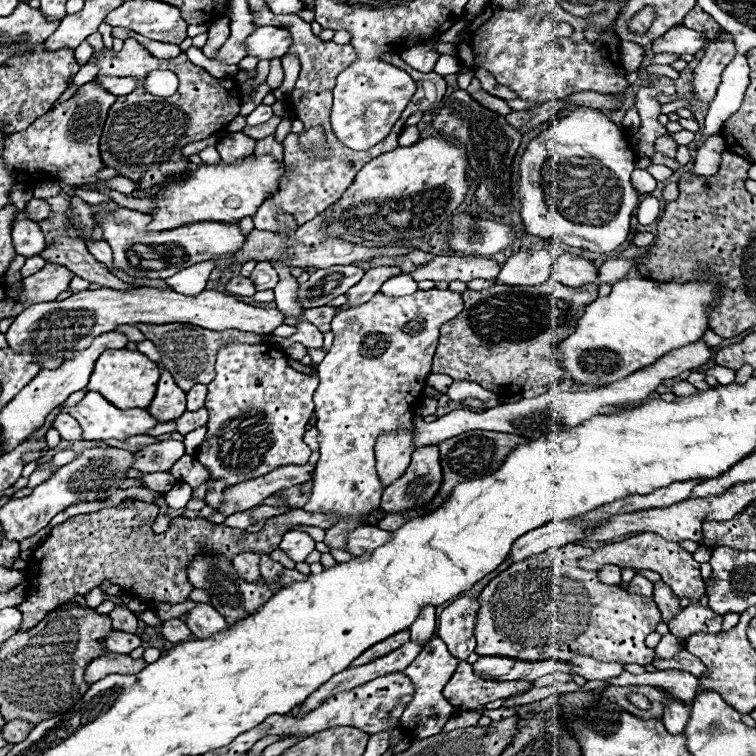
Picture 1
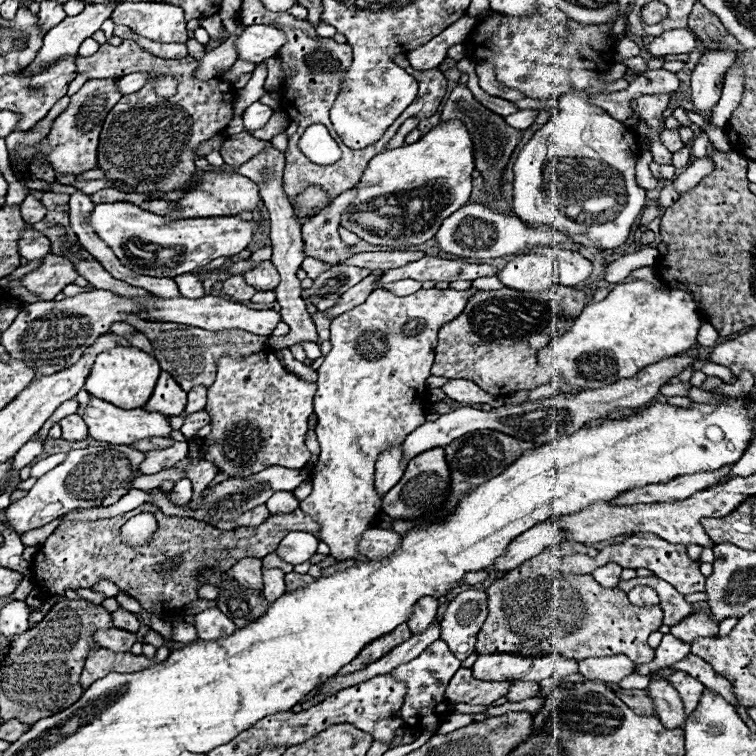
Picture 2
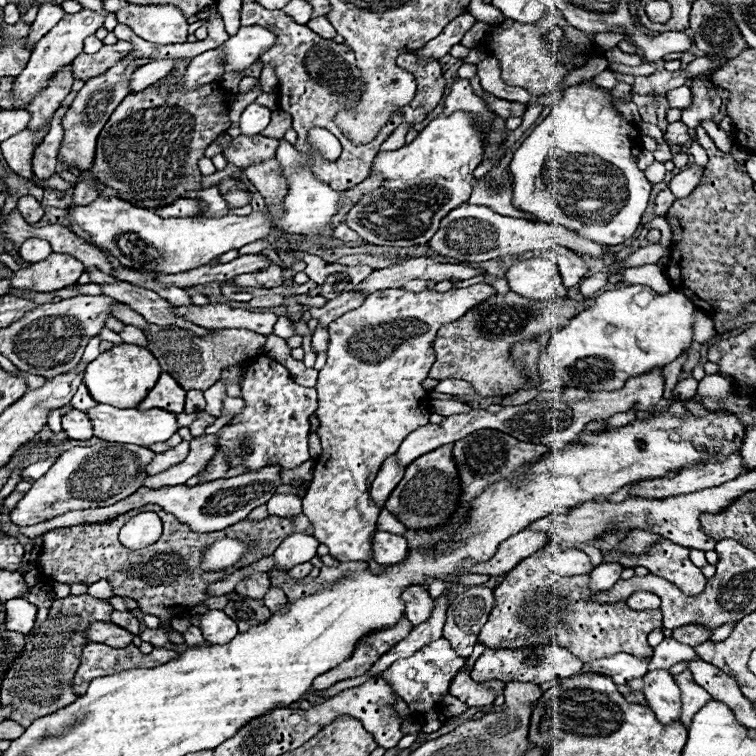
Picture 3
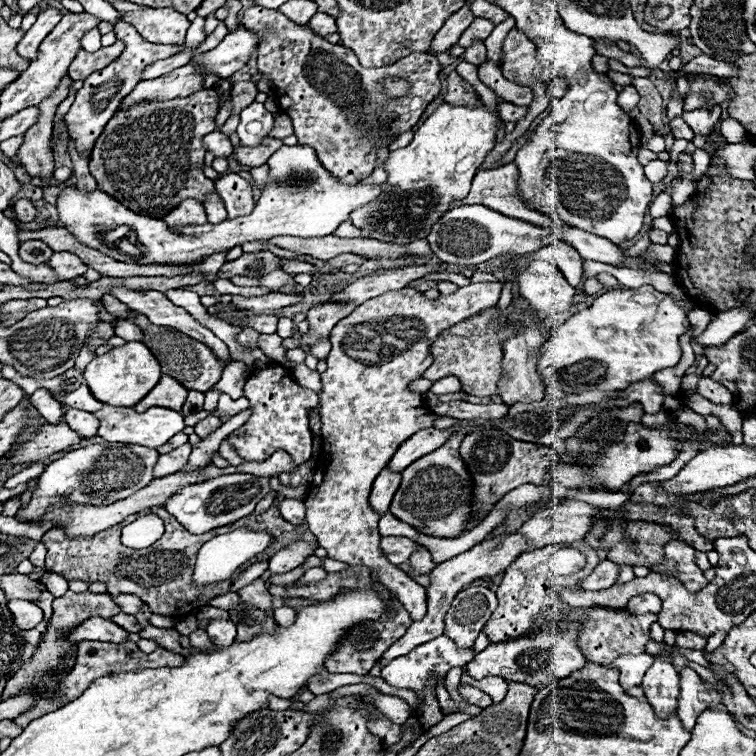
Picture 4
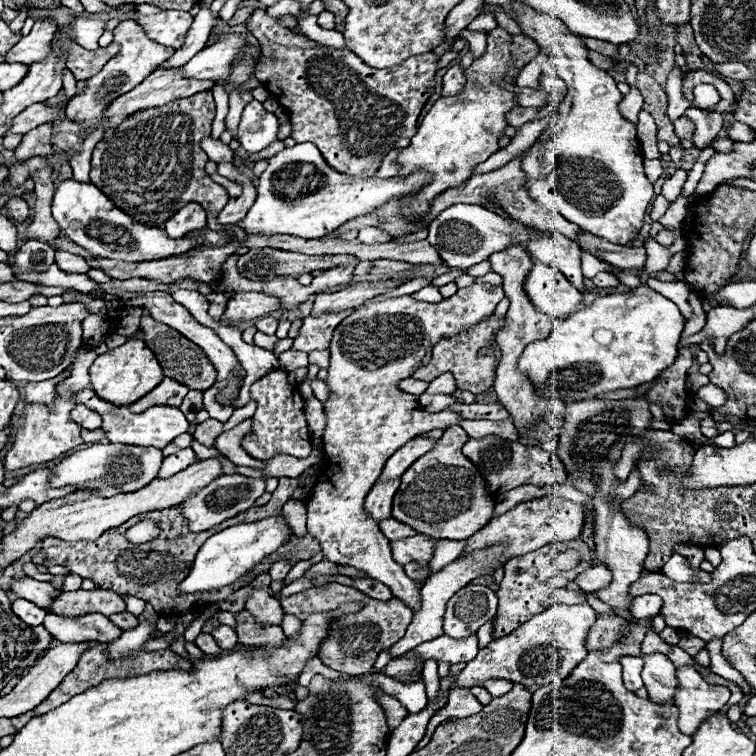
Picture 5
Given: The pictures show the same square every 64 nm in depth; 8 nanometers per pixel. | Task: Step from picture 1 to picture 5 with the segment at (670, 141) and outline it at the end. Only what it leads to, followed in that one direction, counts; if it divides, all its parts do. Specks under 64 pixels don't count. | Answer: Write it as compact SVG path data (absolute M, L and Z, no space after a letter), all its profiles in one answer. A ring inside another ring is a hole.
M680 116L680 120L674 122L674 130L676 130L676 136L682 140L692 140L694 136L694 126L686 116Z

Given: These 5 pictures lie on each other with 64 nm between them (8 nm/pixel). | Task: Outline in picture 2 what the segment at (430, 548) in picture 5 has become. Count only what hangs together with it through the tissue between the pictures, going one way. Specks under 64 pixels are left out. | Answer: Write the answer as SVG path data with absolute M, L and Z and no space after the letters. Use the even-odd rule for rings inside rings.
M370 528L364 532L364 538L360 540L360 554L366 556L368 560L382 560L390 554L394 554L394 550L400 548L402 536L392 532L392 530L384 530L384 528Z

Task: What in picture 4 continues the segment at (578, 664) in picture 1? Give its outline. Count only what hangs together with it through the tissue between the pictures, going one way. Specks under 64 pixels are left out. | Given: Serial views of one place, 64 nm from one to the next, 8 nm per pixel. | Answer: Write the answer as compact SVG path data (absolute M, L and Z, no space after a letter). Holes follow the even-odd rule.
M622 654L608 666L620 670L622 688L634 688L634 686L642 684L642 676L648 670L650 662L652 662L652 656L648 656L648 654L640 654L640 656Z

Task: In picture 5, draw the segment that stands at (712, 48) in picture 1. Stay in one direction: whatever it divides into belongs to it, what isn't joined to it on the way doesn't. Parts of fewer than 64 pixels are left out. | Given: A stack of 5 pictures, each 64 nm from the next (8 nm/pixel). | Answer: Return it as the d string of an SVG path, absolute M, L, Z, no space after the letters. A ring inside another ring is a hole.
M688 108L686 116L696 124L692 142L700 150L706 148L712 140L716 140L720 130L724 128L724 124L722 124L724 120L720 118L720 114L704 114L704 110L700 110L700 108Z

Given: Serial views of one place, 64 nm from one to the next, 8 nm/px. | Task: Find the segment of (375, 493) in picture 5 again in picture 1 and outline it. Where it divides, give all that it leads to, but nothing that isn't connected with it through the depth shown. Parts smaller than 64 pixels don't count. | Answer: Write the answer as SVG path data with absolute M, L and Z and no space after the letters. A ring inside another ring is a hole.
M398 430L394 434L380 436L376 444L376 470L382 482L382 488L390 486L410 464L410 456L414 452L412 434L408 430Z

